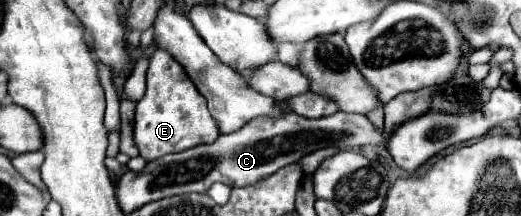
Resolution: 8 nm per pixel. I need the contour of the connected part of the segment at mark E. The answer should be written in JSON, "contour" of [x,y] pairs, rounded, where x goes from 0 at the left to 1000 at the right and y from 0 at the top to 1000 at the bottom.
{"contour":[[[298,231],[282,315],[282,417],[259,491],[255,648],[267,713],[290,750],[317,713],[351,704],[382,667],[405,667],[420,630],[420,583],[397,509],[397,463],[378,426],[355,324],[313,231]]]}

